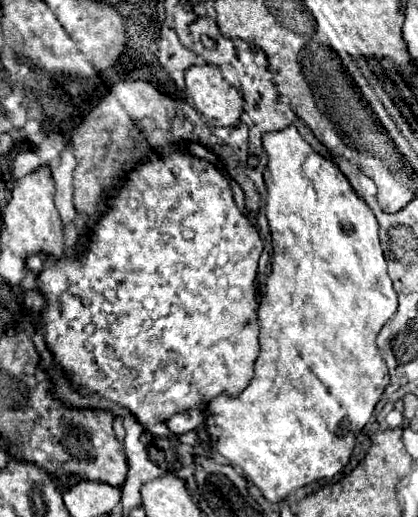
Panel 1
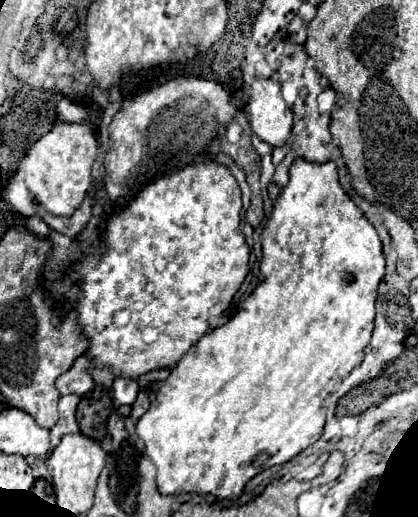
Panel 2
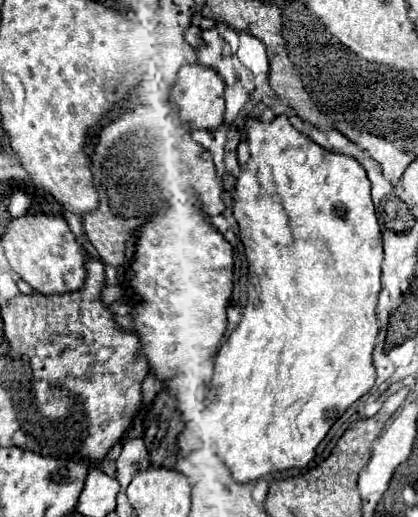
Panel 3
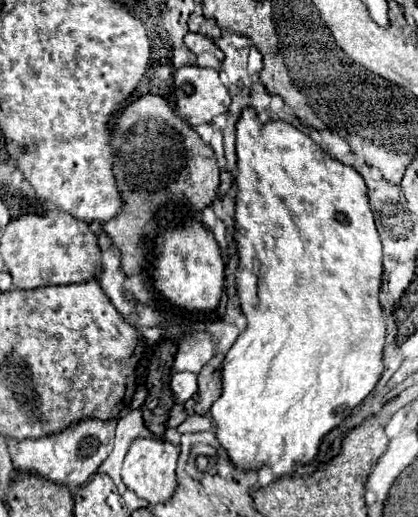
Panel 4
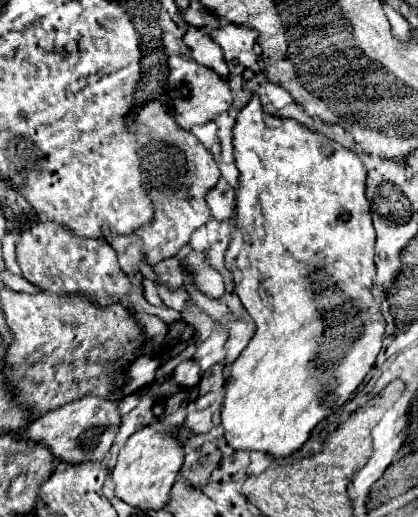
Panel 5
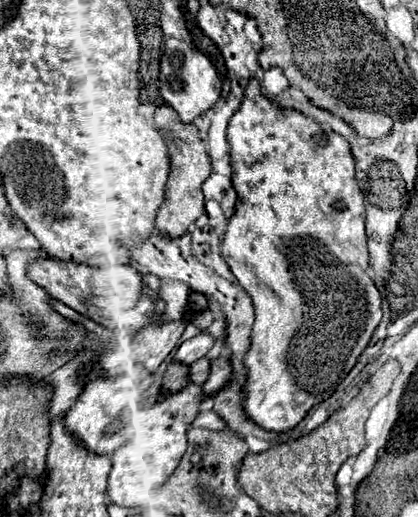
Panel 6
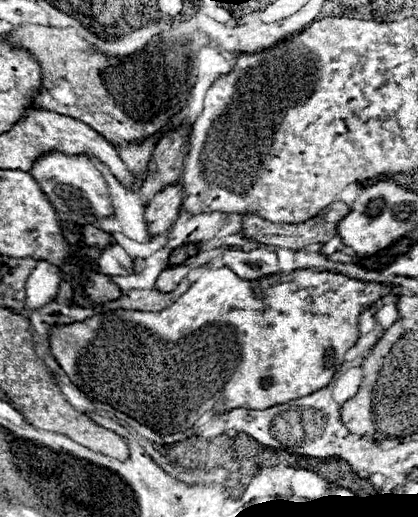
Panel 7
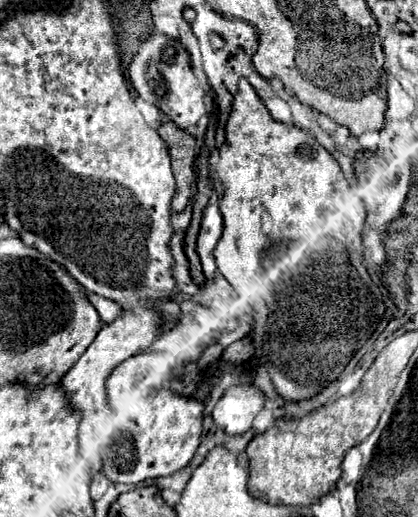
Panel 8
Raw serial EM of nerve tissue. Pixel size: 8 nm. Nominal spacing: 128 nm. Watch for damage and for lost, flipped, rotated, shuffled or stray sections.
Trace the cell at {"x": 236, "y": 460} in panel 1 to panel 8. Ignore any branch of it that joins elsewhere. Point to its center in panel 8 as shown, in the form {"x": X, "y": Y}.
{"x": 289, "y": 220}

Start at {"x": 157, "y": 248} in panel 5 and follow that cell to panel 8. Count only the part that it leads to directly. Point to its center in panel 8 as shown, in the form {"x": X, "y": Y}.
{"x": 181, "y": 147}

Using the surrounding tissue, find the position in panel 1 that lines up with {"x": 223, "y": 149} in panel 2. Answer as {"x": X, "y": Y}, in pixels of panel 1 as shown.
{"x": 183, "y": 151}

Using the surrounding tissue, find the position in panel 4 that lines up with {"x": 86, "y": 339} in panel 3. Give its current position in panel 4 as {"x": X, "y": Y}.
{"x": 73, "y": 337}

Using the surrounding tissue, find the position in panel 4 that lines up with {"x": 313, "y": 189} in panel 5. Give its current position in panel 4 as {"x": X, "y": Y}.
{"x": 306, "y": 188}

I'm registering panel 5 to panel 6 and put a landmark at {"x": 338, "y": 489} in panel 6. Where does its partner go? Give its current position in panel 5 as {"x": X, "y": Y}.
{"x": 340, "y": 498}

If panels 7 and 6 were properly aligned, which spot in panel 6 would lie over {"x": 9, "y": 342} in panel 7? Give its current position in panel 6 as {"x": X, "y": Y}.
{"x": 275, "y": 455}

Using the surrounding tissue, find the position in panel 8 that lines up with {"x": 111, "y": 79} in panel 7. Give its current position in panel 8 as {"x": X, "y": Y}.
{"x": 16, "y": 348}

